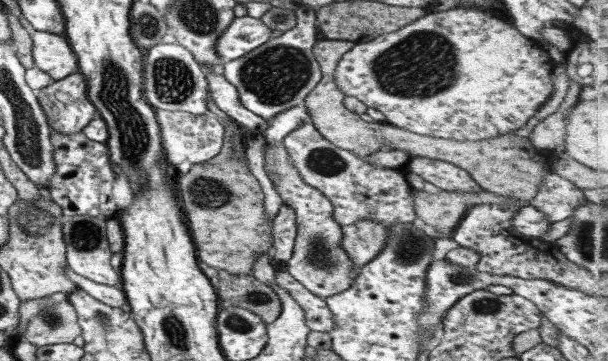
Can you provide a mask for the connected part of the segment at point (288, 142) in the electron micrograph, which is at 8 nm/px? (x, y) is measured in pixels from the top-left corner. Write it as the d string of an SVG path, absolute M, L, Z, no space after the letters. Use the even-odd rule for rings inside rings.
M304 122L301 126L294 128L282 138L281 144L303 182L316 188L329 204L333 205L332 217L340 226L349 226L358 220L375 220L391 225L392 223L408 223L415 218L412 188L407 184L402 170L373 166L364 158L356 157L354 154L333 146L315 130L311 122Z

